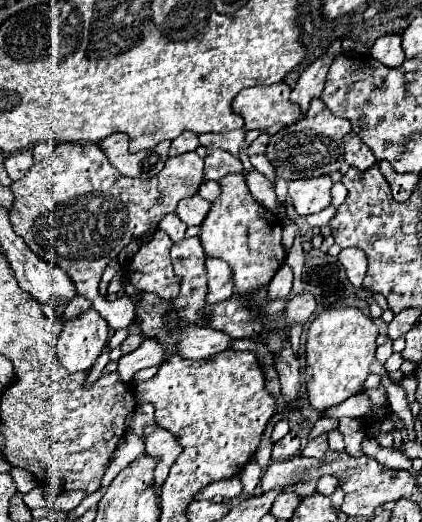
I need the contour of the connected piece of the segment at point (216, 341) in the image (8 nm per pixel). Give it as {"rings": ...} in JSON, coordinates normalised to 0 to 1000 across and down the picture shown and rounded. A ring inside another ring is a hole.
{"rings":[[[453,623],[434,634],[410,634],[410,646],[419,646],[429,657],[419,680],[429,680],[434,688],[495,688],[543,669],[552,653],[543,642],[514,630],[472,623]]]}

